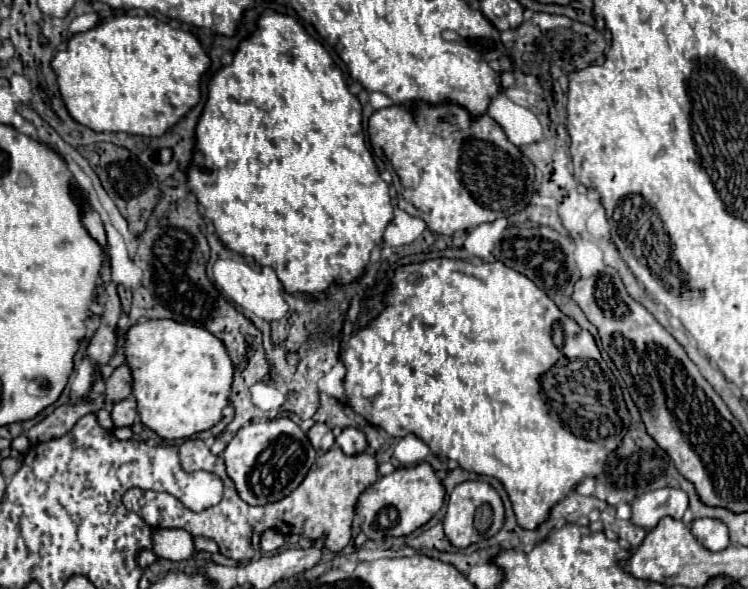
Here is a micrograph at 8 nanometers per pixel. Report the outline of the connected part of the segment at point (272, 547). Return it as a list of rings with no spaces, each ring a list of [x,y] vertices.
[[[267,530],[261,536],[261,550],[263,552],[279,552],[285,546],[285,536],[277,530]]]

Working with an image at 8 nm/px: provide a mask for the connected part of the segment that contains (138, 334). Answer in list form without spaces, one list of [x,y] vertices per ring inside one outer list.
[[[175,320],[137,322],[127,330],[125,354],[133,372],[139,418],[163,440],[187,440],[221,422],[235,366],[225,344],[211,332]]]

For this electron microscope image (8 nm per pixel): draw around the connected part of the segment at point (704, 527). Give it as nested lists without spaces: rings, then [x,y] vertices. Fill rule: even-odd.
[[[699,518],[691,524],[691,532],[711,552],[719,552],[729,546],[729,532],[721,520]]]

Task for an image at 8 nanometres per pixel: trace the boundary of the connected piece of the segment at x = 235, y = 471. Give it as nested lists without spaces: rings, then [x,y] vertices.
[[[275,418],[243,426],[227,444],[221,456],[241,500],[251,506],[263,506],[285,498],[303,482],[315,462],[317,450],[311,446],[307,434],[303,434],[303,430],[293,420]]]

